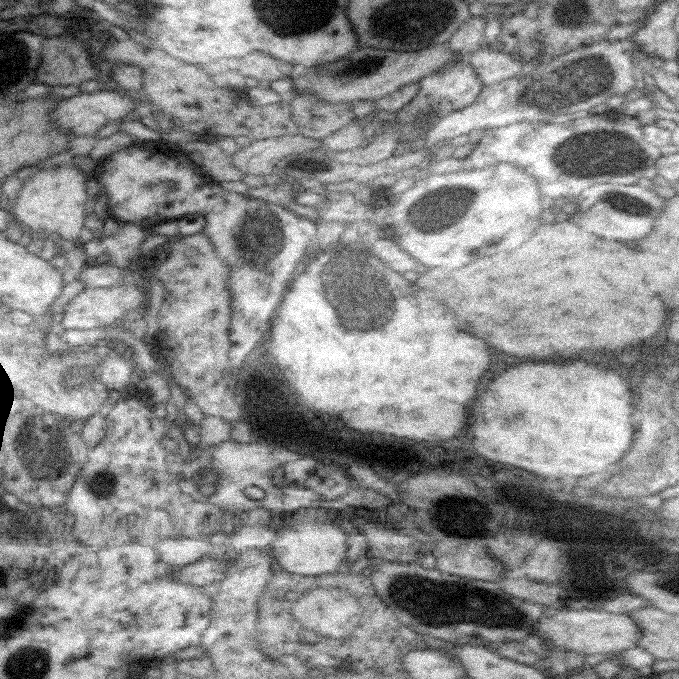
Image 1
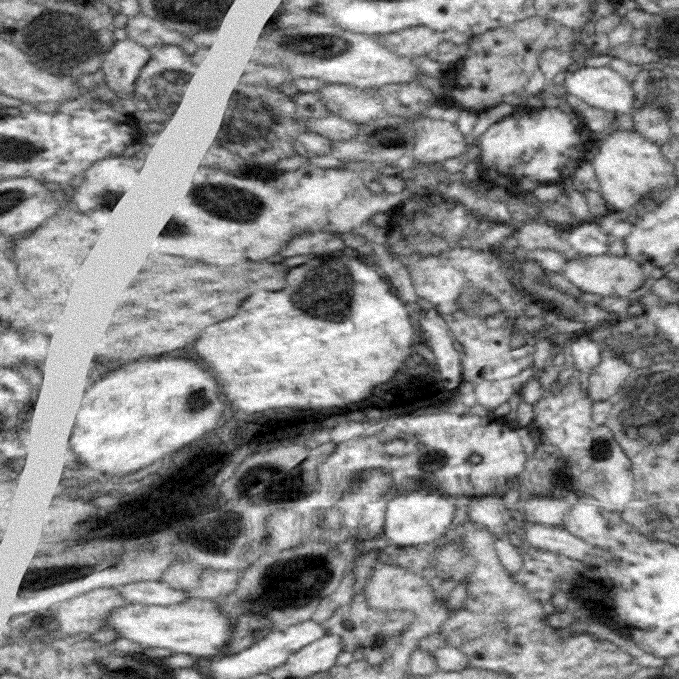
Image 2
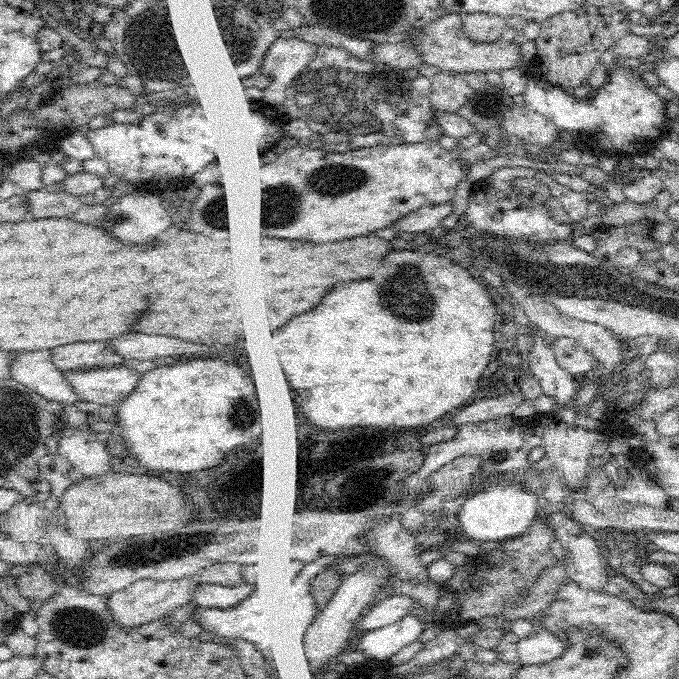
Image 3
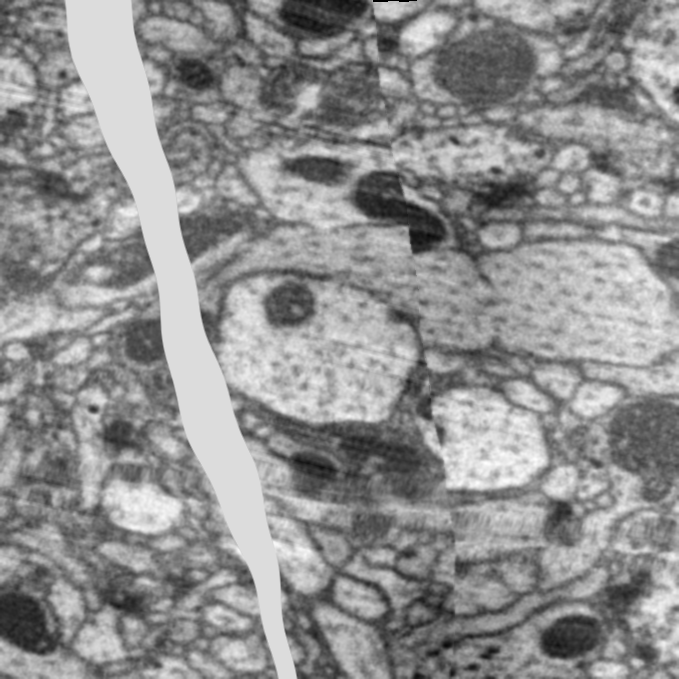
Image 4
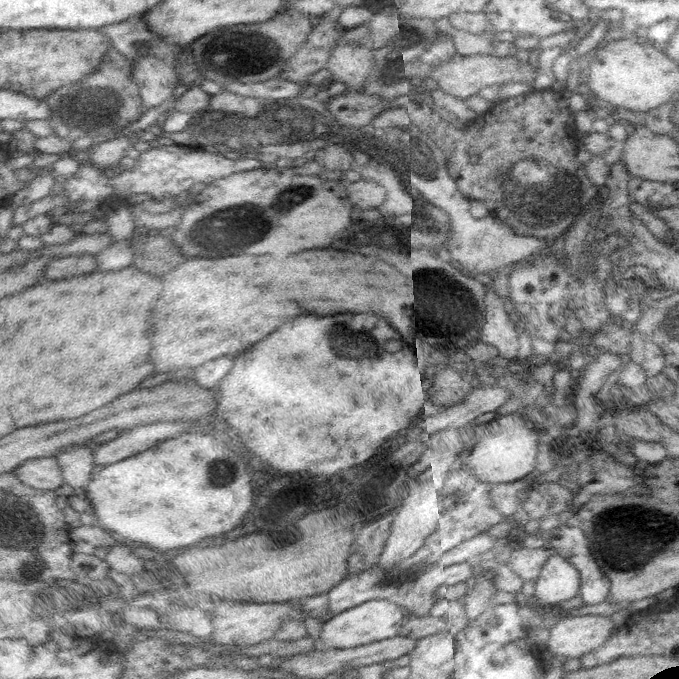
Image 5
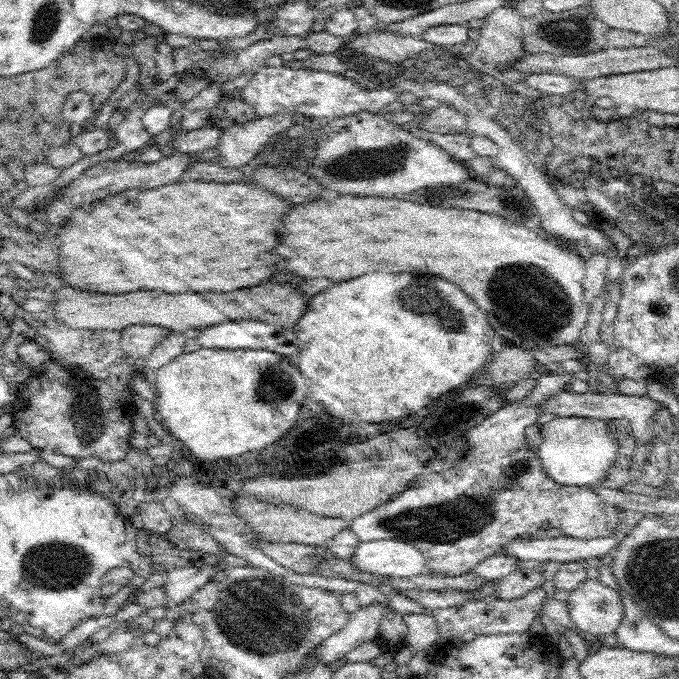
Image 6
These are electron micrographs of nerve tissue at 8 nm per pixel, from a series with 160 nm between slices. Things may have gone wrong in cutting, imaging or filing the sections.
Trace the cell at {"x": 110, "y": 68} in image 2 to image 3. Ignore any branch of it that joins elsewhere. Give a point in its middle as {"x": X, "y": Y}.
{"x": 286, "y": 57}

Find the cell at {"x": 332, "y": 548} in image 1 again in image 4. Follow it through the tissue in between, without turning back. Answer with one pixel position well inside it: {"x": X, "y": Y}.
{"x": 147, "y": 509}

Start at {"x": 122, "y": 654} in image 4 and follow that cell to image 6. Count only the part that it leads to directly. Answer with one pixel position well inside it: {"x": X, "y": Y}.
{"x": 596, "y": 611}

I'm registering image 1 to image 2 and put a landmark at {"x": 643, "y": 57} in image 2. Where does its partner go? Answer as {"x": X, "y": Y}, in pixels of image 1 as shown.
{"x": 14, "y": 87}

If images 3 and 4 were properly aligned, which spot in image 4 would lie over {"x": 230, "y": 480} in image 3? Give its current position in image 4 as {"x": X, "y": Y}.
{"x": 426, "y": 467}

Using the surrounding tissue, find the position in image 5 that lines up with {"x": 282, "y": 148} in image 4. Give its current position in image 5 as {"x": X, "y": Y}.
{"x": 305, "y": 172}

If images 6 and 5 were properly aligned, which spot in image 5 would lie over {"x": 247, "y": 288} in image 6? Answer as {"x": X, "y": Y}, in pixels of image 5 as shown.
{"x": 156, "y": 380}

